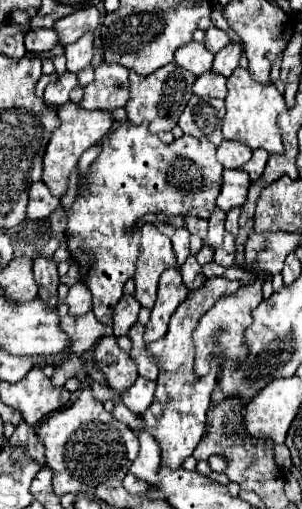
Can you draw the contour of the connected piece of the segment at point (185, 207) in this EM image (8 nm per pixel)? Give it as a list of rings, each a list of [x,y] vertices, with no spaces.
[[[130,121],[116,123],[116,127],[100,141],[100,145],[102,153],[90,165],[90,173],[84,175],[84,181],[88,185],[78,191],[78,197],[70,207],[66,243],[72,261],[78,265],[82,283],[92,293],[96,319],[104,325],[110,325],[112,311],[122,299],[124,283],[132,279],[136,271],[140,241],[138,233],[134,233],[134,237],[126,237],[126,231],[132,229],[146,213],[164,213],[168,217],[192,215],[200,219],[210,219],[210,213],[216,207],[216,197],[220,193],[220,179],[224,167],[216,159],[216,145],[208,141],[198,141],[190,135],[184,135],[172,145],[164,145],[156,135],[148,133],[146,125],[132,125]]]

